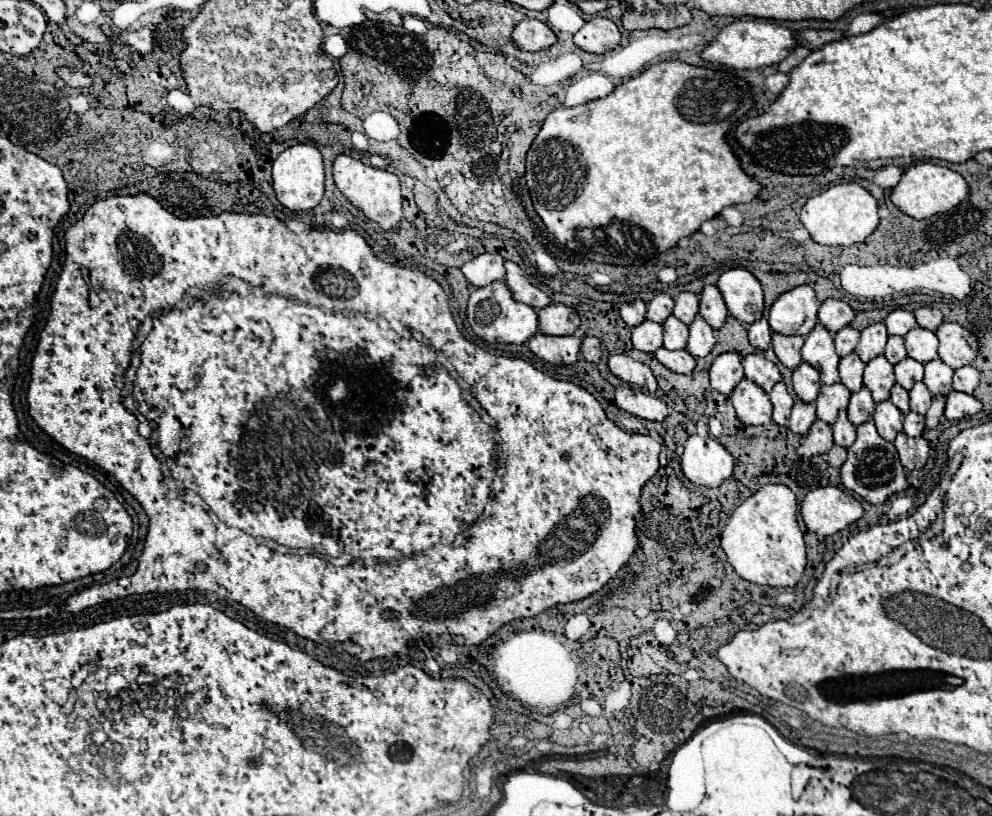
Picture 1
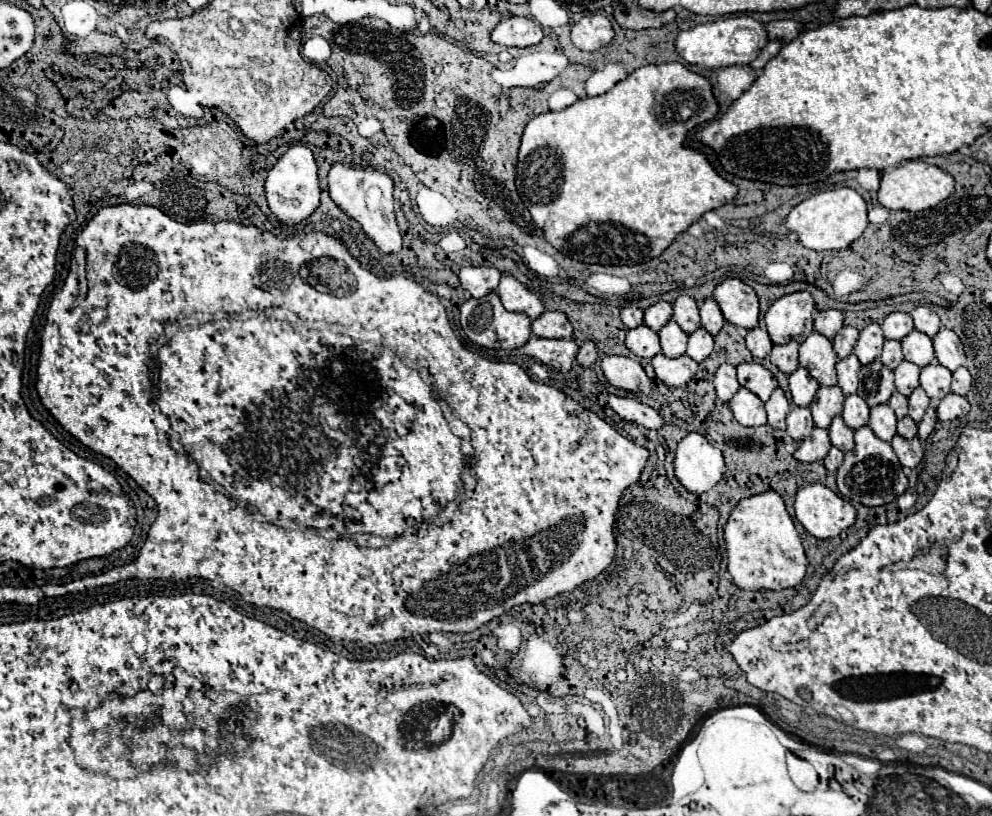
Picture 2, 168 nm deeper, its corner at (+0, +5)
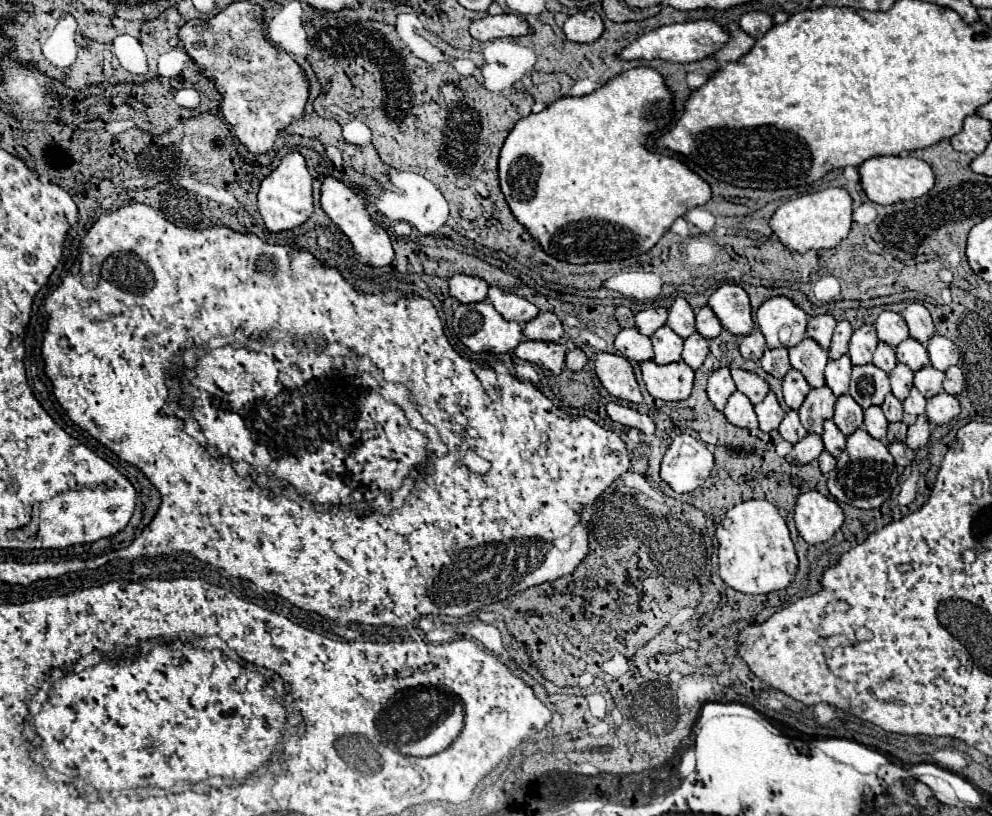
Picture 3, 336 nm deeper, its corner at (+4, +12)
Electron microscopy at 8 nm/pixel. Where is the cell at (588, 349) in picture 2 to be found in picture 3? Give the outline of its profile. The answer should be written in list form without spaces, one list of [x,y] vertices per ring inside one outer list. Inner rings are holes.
[[[573,348],[567,352],[567,360],[565,360],[565,366],[571,368],[571,370],[581,370],[585,364],[587,364],[587,354],[581,350],[581,348]]]

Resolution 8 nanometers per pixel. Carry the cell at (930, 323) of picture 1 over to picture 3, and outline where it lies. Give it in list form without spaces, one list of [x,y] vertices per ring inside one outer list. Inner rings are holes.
[[[909,302],[909,306],[901,312],[901,316],[905,318],[905,322],[909,326],[911,338],[919,340],[921,344],[925,344],[935,334],[935,326],[933,326],[931,314],[921,302]]]

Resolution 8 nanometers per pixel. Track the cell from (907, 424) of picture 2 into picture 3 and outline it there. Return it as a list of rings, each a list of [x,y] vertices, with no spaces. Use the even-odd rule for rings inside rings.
[[[893,422],[889,424],[889,432],[887,432],[887,442],[895,442],[895,440],[905,440],[907,434],[907,424],[905,422]]]

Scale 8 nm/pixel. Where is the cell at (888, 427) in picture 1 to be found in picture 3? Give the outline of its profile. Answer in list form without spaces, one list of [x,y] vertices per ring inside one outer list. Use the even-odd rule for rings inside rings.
[[[869,406],[869,408],[865,410],[865,430],[867,430],[873,438],[883,440],[885,434],[887,434],[887,426],[889,426],[889,422],[887,422],[881,406]]]

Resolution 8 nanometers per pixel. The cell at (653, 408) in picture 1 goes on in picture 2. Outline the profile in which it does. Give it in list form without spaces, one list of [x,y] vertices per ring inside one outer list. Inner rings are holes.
[[[611,395],[609,397],[609,403],[607,403],[621,419],[625,421],[631,421],[631,423],[637,423],[645,429],[661,429],[663,427],[663,419],[661,415],[651,409],[649,405],[641,403],[639,399],[633,399],[633,397],[617,397],[617,395]]]

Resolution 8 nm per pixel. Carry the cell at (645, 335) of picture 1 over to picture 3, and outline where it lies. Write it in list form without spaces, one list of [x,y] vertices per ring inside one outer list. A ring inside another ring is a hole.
[[[637,328],[621,330],[615,338],[615,348],[629,360],[643,362],[653,358],[653,344],[649,336],[643,336]]]

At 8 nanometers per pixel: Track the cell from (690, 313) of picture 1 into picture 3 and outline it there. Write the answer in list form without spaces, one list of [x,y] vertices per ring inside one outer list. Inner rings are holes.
[[[677,296],[667,318],[667,326],[677,332],[681,338],[687,338],[695,332],[695,314],[689,302],[683,296]]]

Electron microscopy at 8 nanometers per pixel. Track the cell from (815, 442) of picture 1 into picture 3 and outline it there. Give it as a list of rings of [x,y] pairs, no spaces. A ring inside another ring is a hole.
[[[807,434],[803,440],[799,440],[791,454],[787,456],[789,464],[809,464],[813,460],[819,458],[819,454],[823,452],[823,440],[819,434]]]

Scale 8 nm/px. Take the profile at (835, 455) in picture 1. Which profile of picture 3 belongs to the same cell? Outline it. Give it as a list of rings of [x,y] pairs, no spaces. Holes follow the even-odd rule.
[[[827,450],[817,458],[817,462],[819,462],[819,470],[823,472],[823,474],[827,474],[827,472],[831,472],[833,468],[835,468],[835,464],[837,464],[837,460],[835,460],[835,456],[833,454],[829,454]]]

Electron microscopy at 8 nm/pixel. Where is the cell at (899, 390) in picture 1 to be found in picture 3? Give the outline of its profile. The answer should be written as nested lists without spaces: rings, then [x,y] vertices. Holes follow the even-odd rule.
[[[887,394],[887,398],[885,398],[885,402],[881,404],[881,408],[883,408],[885,418],[887,418],[889,422],[899,422],[899,420],[903,418],[903,404],[901,404],[901,400],[895,398],[893,394]]]

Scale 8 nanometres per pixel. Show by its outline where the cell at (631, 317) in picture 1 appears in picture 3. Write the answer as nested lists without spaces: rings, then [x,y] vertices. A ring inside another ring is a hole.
[[[617,306],[615,318],[617,318],[621,328],[635,328],[635,314],[627,306]]]

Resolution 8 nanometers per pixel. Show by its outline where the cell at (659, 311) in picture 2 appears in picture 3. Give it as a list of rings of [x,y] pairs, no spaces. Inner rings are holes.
[[[647,308],[635,316],[637,328],[645,336],[651,336],[657,328],[661,328],[665,324],[665,320],[667,320],[667,308]]]

